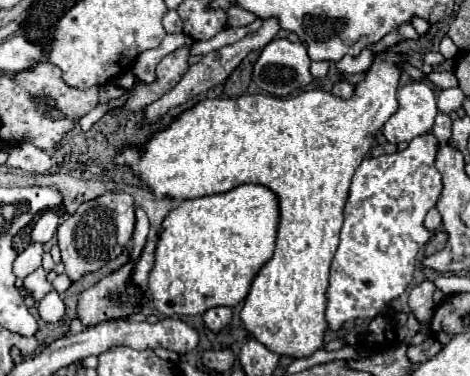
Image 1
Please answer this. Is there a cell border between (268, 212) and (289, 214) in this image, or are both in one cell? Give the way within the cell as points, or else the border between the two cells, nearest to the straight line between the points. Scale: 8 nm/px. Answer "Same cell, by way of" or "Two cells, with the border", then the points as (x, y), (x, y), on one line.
Two cells, with the border (217, 194), (226, 193), (226, 191), (238, 187), (238, 185), (260, 184), (268, 187), (278, 196), (280, 216), (275, 251), (272, 259), (262, 267)

